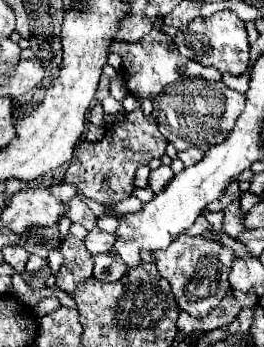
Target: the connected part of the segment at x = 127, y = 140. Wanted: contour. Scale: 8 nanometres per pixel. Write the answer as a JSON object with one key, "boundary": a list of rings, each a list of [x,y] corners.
{"boundary":[[[134,109],[126,115],[124,121],[108,125],[100,141],[80,141],[74,157],[64,175],[66,183],[72,183],[80,195],[98,201],[102,205],[114,205],[132,197],[134,193],[134,173],[140,165],[148,165],[150,159],[162,157],[166,153],[166,137],[158,131],[158,125],[152,117],[142,115],[140,109]]]}

